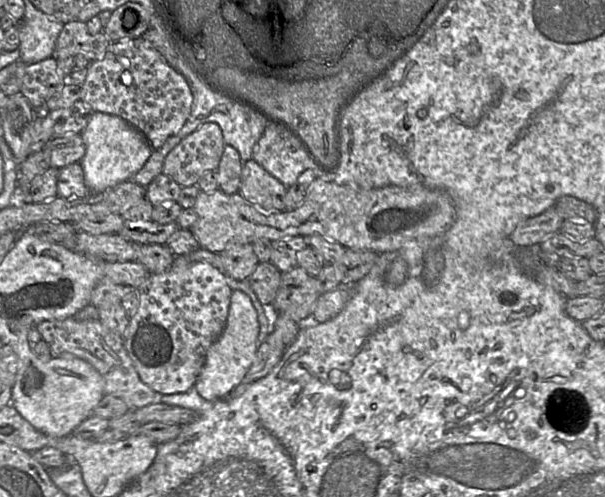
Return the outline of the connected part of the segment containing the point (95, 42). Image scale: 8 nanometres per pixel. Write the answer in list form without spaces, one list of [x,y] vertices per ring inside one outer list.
[[[74,20],[64,25],[57,39],[55,58],[82,55],[92,62],[98,61],[111,44],[103,31],[92,35],[85,22]]]

